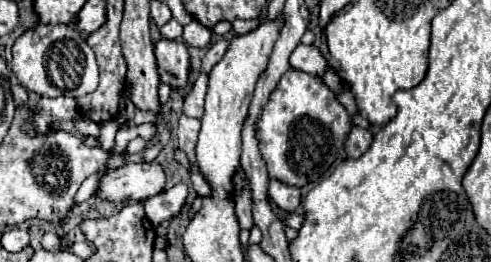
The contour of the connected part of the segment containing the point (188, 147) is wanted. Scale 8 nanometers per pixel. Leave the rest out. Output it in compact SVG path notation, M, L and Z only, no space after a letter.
M182 116L180 124L178 124L178 140L180 140L180 148L188 154L194 170L196 162L194 162L194 146L198 140L198 130L200 130L200 120L198 118L190 118L190 116Z

